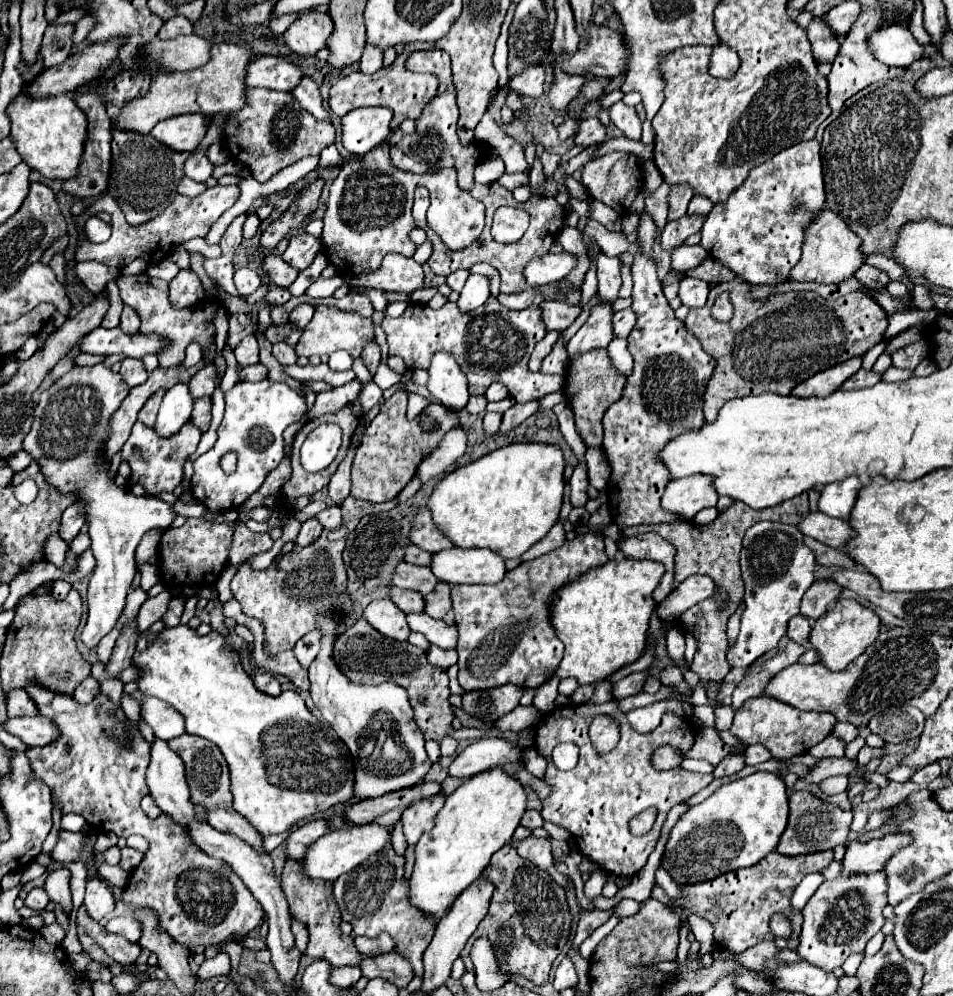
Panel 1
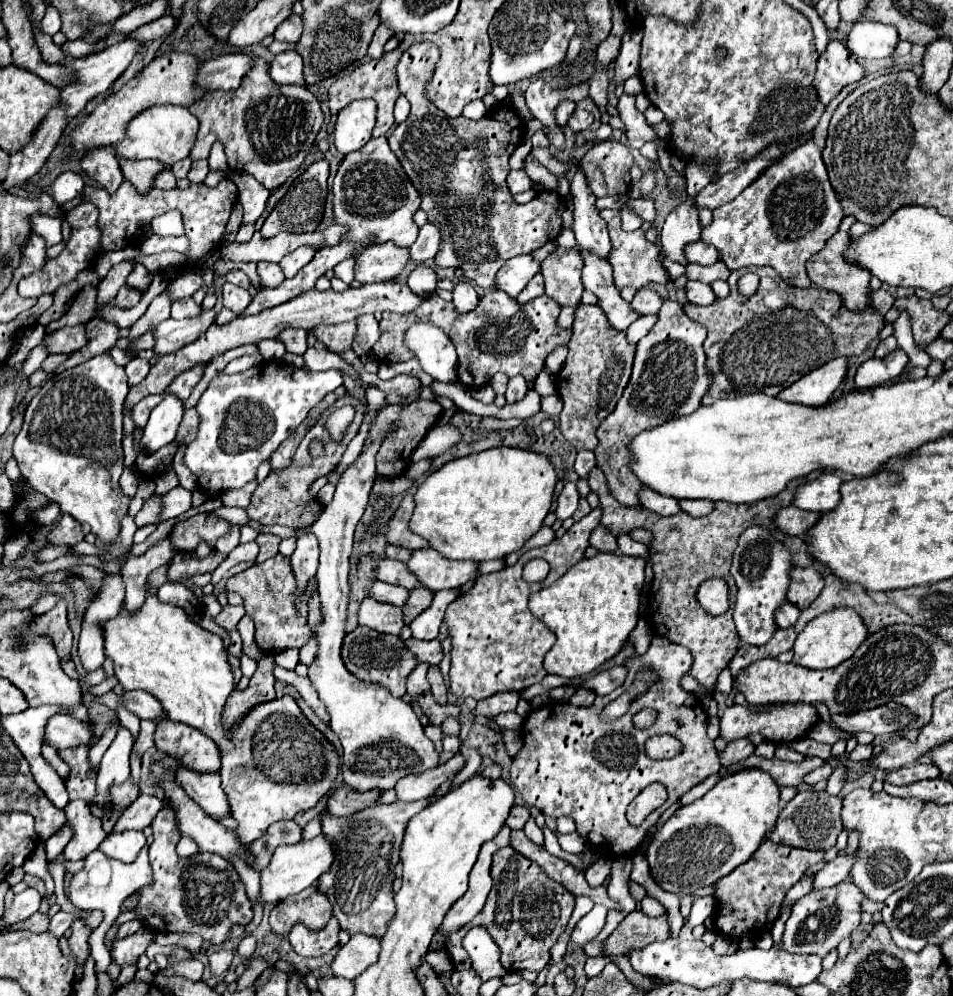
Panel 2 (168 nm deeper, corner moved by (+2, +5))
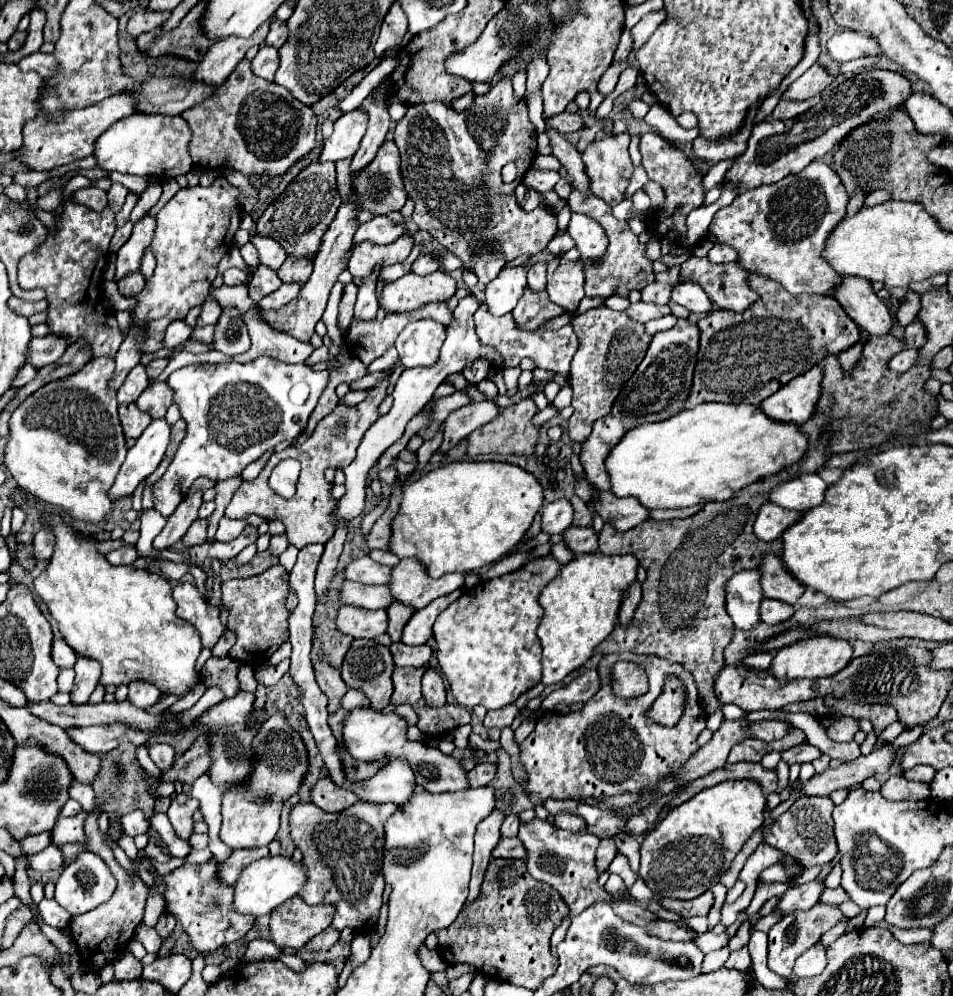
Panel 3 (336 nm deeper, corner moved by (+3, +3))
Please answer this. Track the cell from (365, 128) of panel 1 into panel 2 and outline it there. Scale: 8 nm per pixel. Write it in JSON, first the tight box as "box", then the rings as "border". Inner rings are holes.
{"box":[334,101,376,153],"border":[[[354,101],[346,105],[336,119],[334,145],[340,153],[350,153],[362,149],[376,125],[376,105],[374,101]]]}

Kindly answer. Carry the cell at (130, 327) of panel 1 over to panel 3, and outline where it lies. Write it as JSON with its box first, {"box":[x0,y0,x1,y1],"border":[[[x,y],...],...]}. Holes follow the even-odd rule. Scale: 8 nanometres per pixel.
{"box":[117,271,145,297],"border":[[[135,271],[135,273],[129,273],[129,275],[121,277],[121,281],[117,281],[117,285],[119,285],[121,295],[133,297],[145,285],[145,277],[141,275],[141,271]]]}

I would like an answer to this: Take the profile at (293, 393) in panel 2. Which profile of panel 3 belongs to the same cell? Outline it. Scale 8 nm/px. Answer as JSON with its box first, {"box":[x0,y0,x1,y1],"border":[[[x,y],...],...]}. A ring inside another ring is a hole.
{"box":[153,355,329,517],"border":[[[261,355],[249,363],[217,363],[217,365],[187,365],[173,371],[167,379],[167,385],[173,389],[173,403],[181,411],[181,419],[185,419],[187,433],[167,467],[165,475],[153,485],[153,505],[163,515],[169,517],[183,501],[195,479],[207,477],[211,481],[223,481],[239,475],[249,463],[259,459],[265,451],[273,449],[281,441],[295,439],[307,425],[311,411],[317,405],[319,395],[323,393],[329,381],[329,371],[313,371],[311,367],[297,363],[289,365],[277,361],[273,357]]]}

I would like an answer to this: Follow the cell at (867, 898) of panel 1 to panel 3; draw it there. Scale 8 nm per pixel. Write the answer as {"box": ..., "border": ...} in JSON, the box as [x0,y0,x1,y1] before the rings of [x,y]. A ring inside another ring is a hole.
{"box":[769,903,843,979],"border":[[[817,903],[809,911],[797,911],[793,915],[783,917],[779,923],[775,923],[769,929],[769,969],[773,973],[789,979],[791,971],[793,971],[793,965],[795,965],[795,959],[801,953],[805,953],[811,945],[819,943],[821,935],[825,931],[829,931],[841,917],[843,917],[841,911],[833,905],[827,905],[827,903]]]}

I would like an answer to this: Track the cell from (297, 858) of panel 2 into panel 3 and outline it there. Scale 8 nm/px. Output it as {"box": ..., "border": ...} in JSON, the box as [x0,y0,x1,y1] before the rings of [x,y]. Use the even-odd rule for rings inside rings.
{"box":[233,855,305,917],"border":[[[281,855],[253,861],[241,871],[235,883],[233,909],[237,913],[249,913],[255,917],[267,915],[275,907],[279,907],[283,901],[291,899],[303,885],[305,885],[305,865],[303,863],[293,863],[289,857],[281,857]]]}

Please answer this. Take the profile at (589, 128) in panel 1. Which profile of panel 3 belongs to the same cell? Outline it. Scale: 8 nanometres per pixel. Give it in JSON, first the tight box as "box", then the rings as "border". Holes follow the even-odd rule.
{"box":[545,113,583,135],"border":[[[561,113],[561,115],[545,121],[545,131],[549,131],[549,129],[555,129],[561,135],[567,135],[567,133],[583,129],[583,121],[581,121],[579,113]]]}

